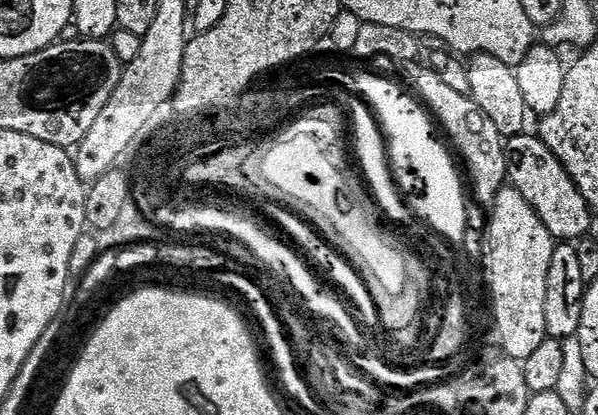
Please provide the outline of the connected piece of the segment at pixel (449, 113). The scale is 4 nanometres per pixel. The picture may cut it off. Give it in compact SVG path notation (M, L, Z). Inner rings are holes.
M409 64L406 69L409 83L416 88L412 88L415 96L427 106L431 116L440 125L444 124L449 139L456 144L454 149L466 170L471 196L476 196L484 207L491 207L496 202L496 196L501 189L505 188L508 181L508 151L505 138L501 137L498 127L494 127L490 119L486 119L478 103L474 103L463 88L455 89L446 78L439 77L434 70L427 69L426 66L420 64ZM466 168L468 168L468 173ZM470 180L472 180L472 185Z

